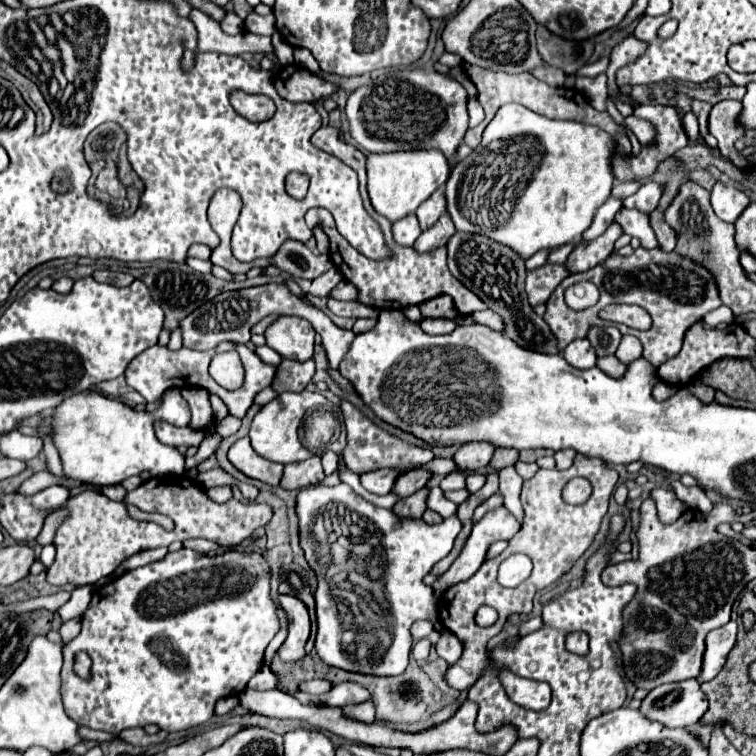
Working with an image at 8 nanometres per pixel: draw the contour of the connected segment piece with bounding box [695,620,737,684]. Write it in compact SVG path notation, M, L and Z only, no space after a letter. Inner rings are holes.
M731 620L729 624L711 630L707 634L705 640L705 656L703 656L703 666L701 666L701 674L695 678L699 684L715 678L719 674L719 670L723 668L729 650L735 644L735 634L737 634L737 626Z

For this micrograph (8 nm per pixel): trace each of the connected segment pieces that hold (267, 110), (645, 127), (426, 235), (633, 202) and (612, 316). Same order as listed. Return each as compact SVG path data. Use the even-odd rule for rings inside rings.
M233 90L230 103L238 114L252 122L267 120L275 114L275 102L263 94L247 94L243 90ZM256 108L257 110L261 108L261 114L258 115Z
M629 115L625 118L625 124L633 130L633 134L639 138L639 142L641 142L641 144L649 144L649 142L653 140L653 128L651 128L651 124L649 124L649 122L639 120L639 118Z
M443 214L443 216L435 222L435 226L431 226L429 230L425 230L425 232L415 240L415 246L413 246L413 248L415 248L419 254L425 254L425 252L429 252L429 250L435 250L435 248L439 248L439 246L445 246L453 232L455 232L455 226L453 226L449 214Z
M645 182L635 194L631 194L631 196L627 196L623 200L623 206L641 210L643 214L651 214L657 208L663 192L665 192L663 184L659 184L659 182Z
M611 304L605 306L601 312L603 320L609 322L621 322L625 326L645 331L652 326L652 318L644 308L629 304Z

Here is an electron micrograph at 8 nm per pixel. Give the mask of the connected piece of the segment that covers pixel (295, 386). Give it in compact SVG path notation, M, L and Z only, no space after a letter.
M283 360L277 366L275 378L271 388L277 394L283 392L301 392L313 378L315 374L315 362L307 360L307 362L295 362L295 360Z

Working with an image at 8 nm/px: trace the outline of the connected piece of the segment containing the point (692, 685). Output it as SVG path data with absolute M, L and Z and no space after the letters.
M695 680L661 684L653 688L641 702L639 712L661 722L667 728L685 728L695 724L707 710L707 698Z

